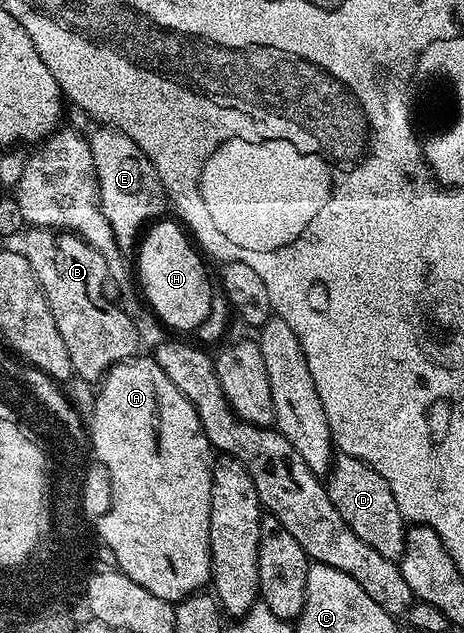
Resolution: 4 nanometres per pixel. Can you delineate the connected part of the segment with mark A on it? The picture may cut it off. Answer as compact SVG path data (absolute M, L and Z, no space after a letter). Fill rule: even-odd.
M135 355L129 361L121 361L106 372L96 389L94 417L88 421L88 441L92 446L93 456L95 453L102 460L102 465L110 476L110 510L99 519L98 533L102 536L101 544L112 547L113 554L116 555L116 566L128 575L128 579L140 583L144 591L152 591L152 595L160 599L177 603L199 592L205 586L202 584L210 581L210 492L215 458L210 457L212 446L208 435L204 435L204 427L200 423L200 415L196 415L196 407L192 407L192 403L184 399L176 383L172 383L172 379L168 379L168 375L160 371L160 363L156 363L153 356L142 356Z

